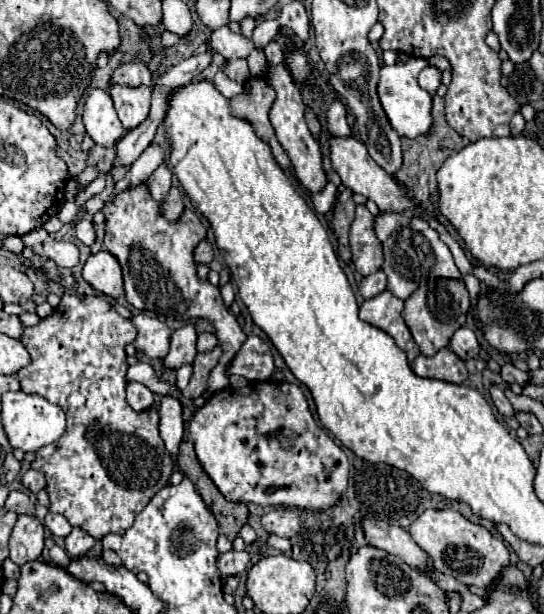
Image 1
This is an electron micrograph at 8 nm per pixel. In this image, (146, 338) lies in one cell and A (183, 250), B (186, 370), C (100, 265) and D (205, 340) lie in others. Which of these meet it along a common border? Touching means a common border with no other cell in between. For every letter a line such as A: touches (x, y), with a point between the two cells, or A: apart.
A: touches (149, 313)
B: apart
C: apart
D: apart

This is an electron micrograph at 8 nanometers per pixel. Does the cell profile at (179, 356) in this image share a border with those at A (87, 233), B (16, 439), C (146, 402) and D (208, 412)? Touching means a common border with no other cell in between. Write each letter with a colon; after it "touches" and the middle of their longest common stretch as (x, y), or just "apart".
A: apart
B: apart
C: apart
D: apart

